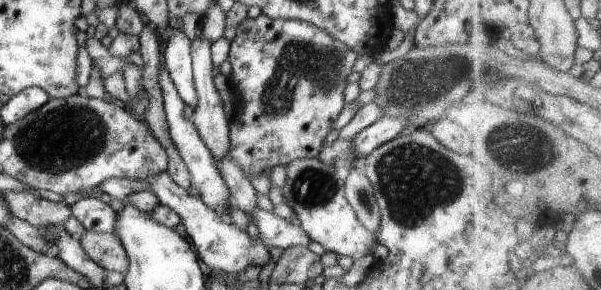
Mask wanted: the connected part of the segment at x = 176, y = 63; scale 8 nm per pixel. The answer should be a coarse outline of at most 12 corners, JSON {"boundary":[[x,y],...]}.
{"boundary":[[173,29],[162,49],[179,97],[195,109],[191,44]]}

